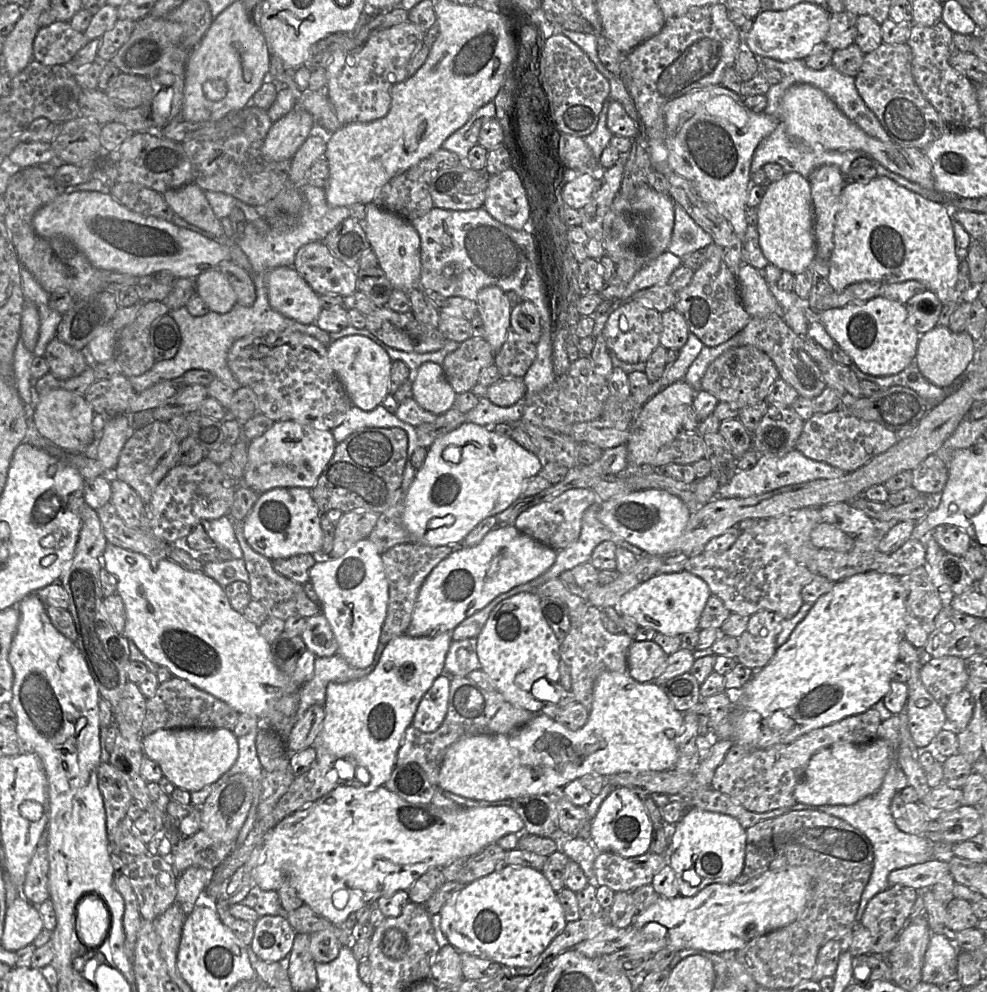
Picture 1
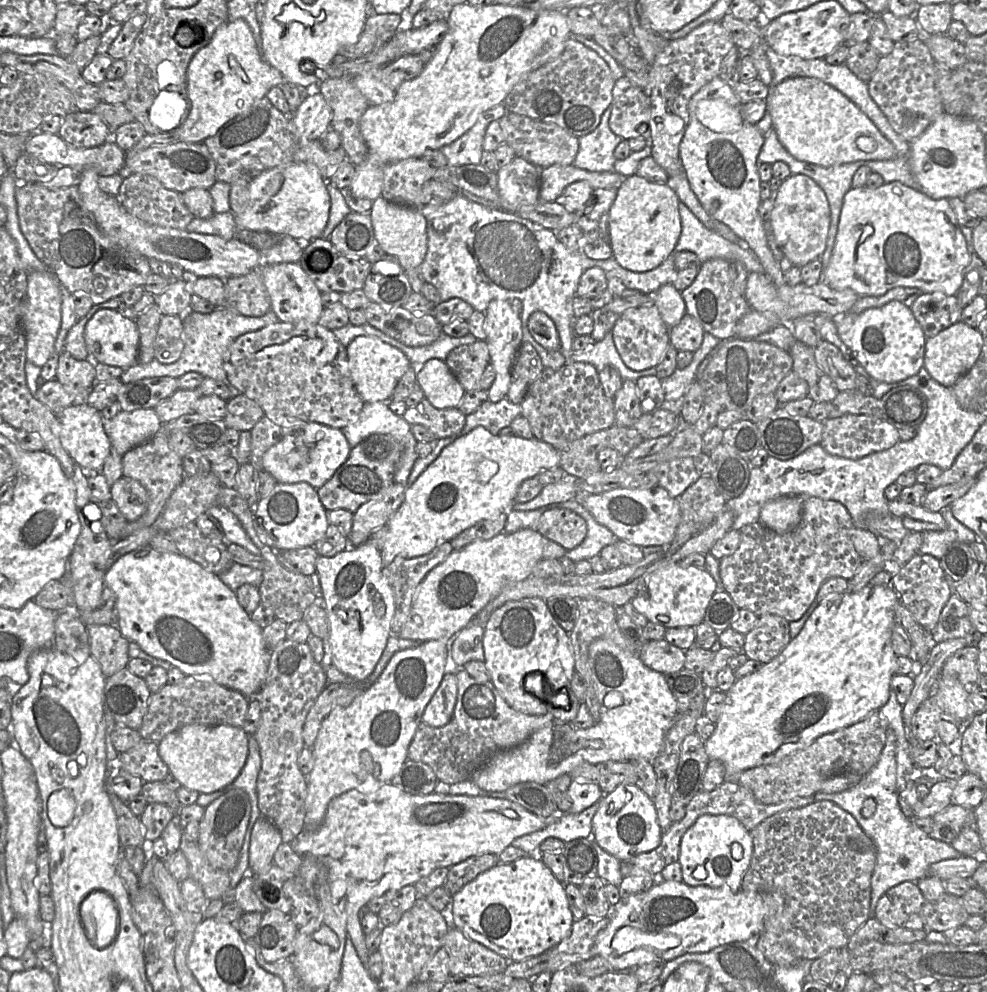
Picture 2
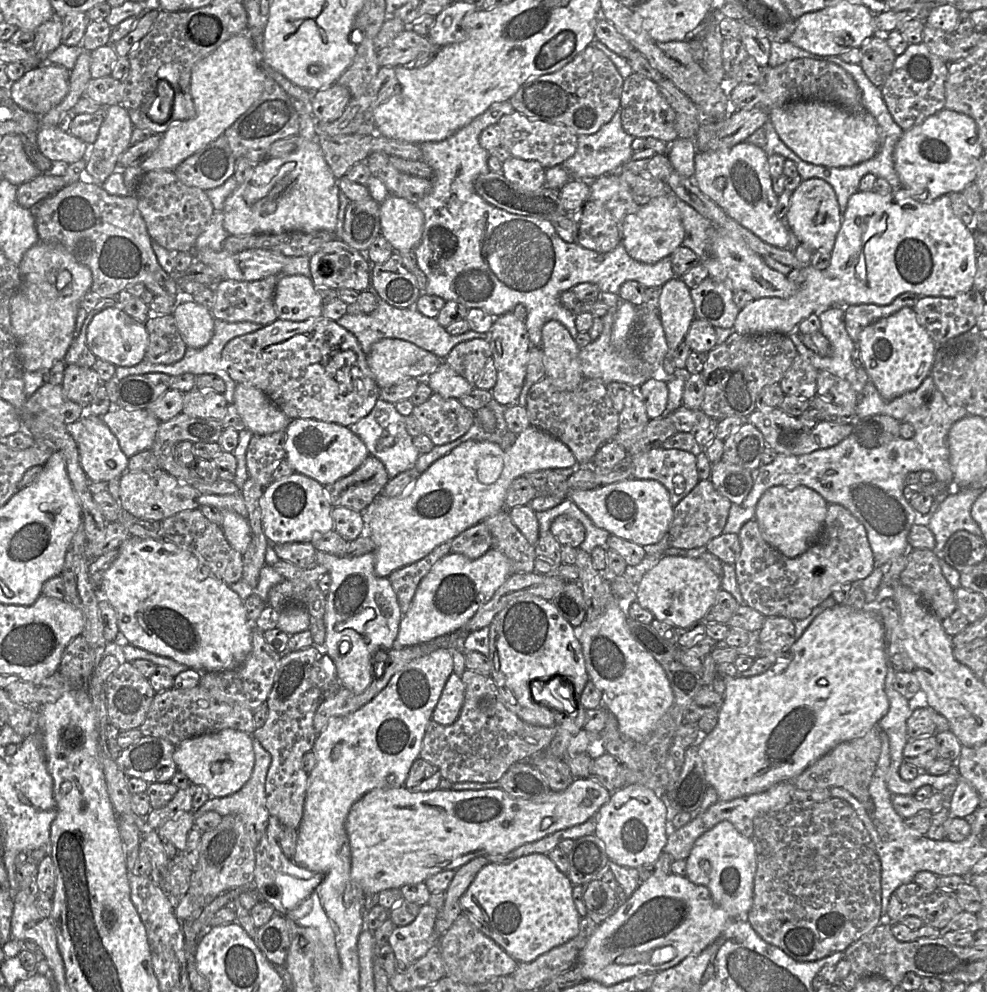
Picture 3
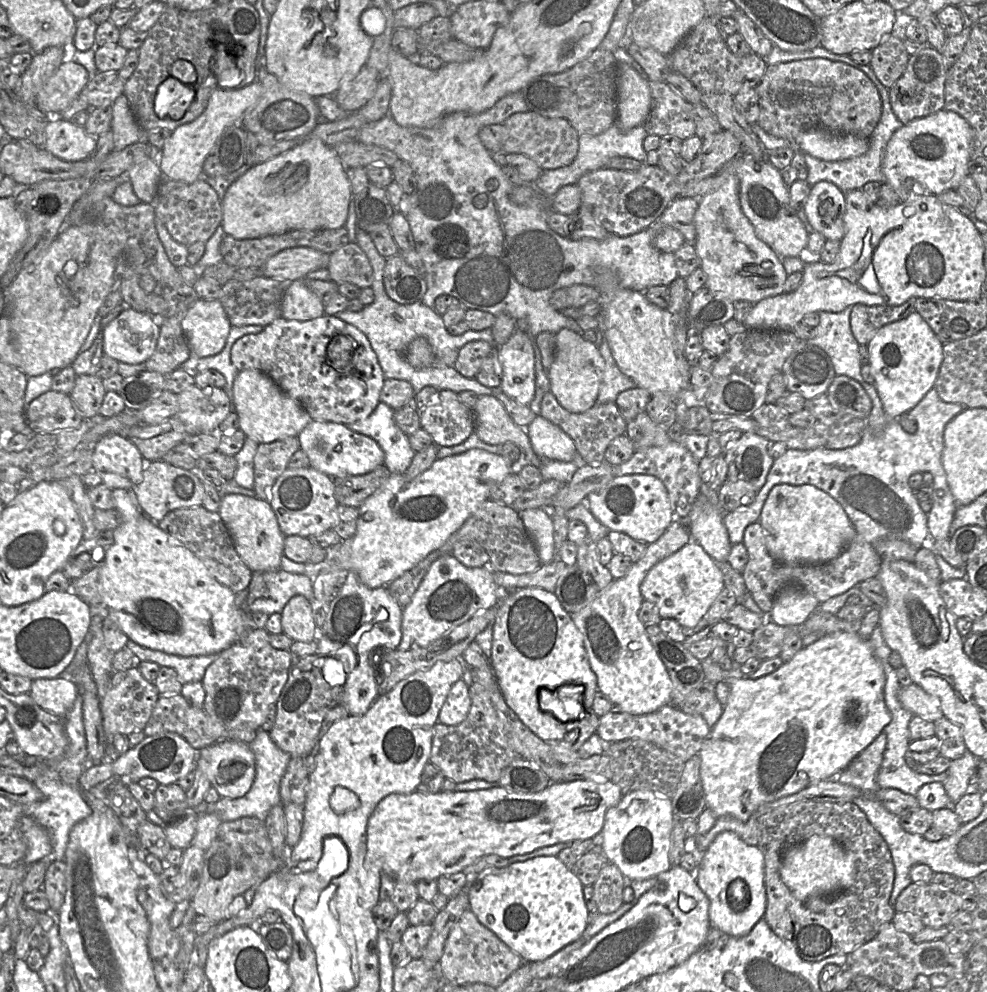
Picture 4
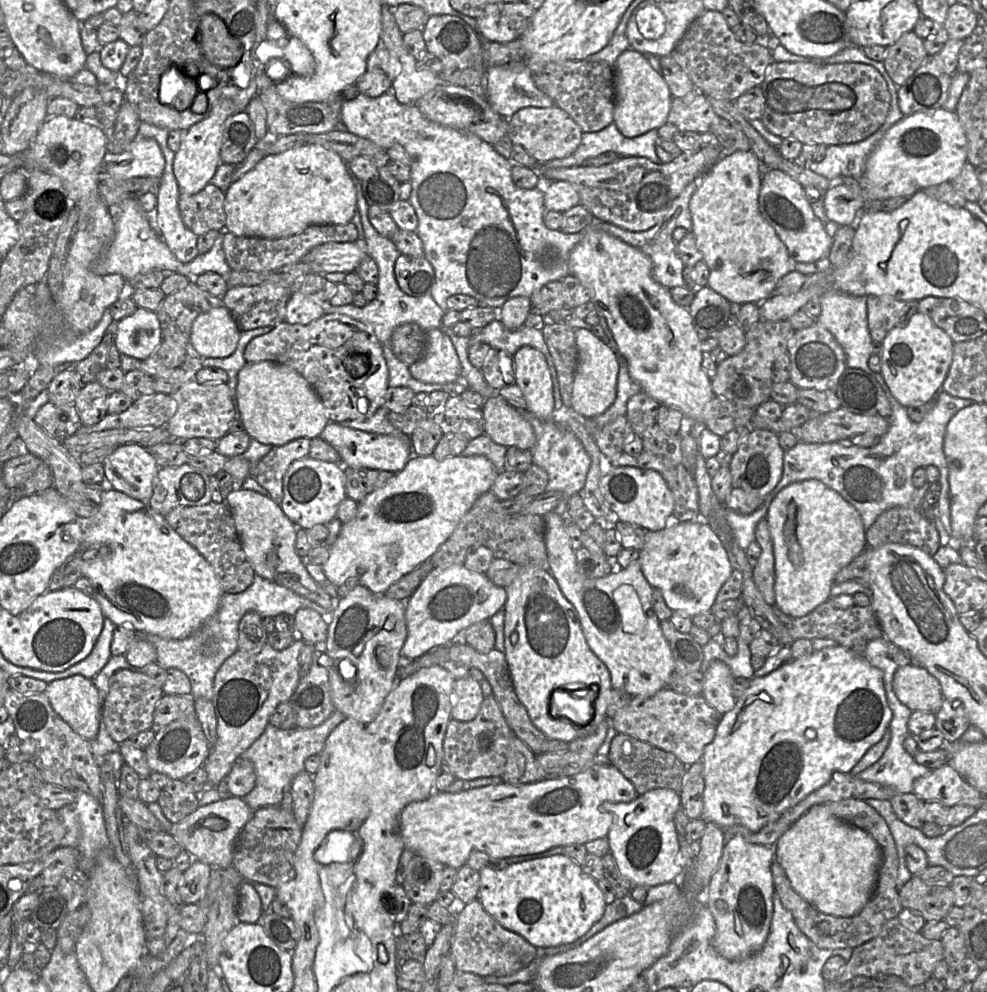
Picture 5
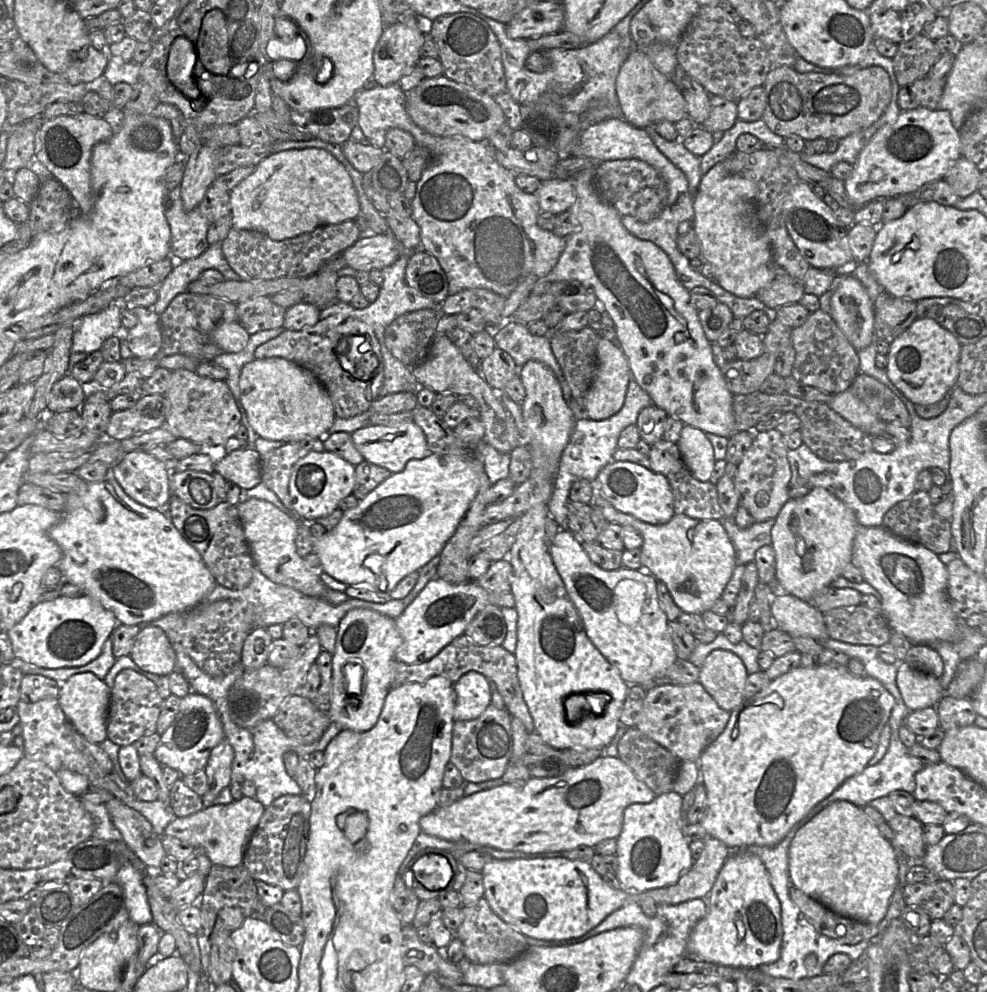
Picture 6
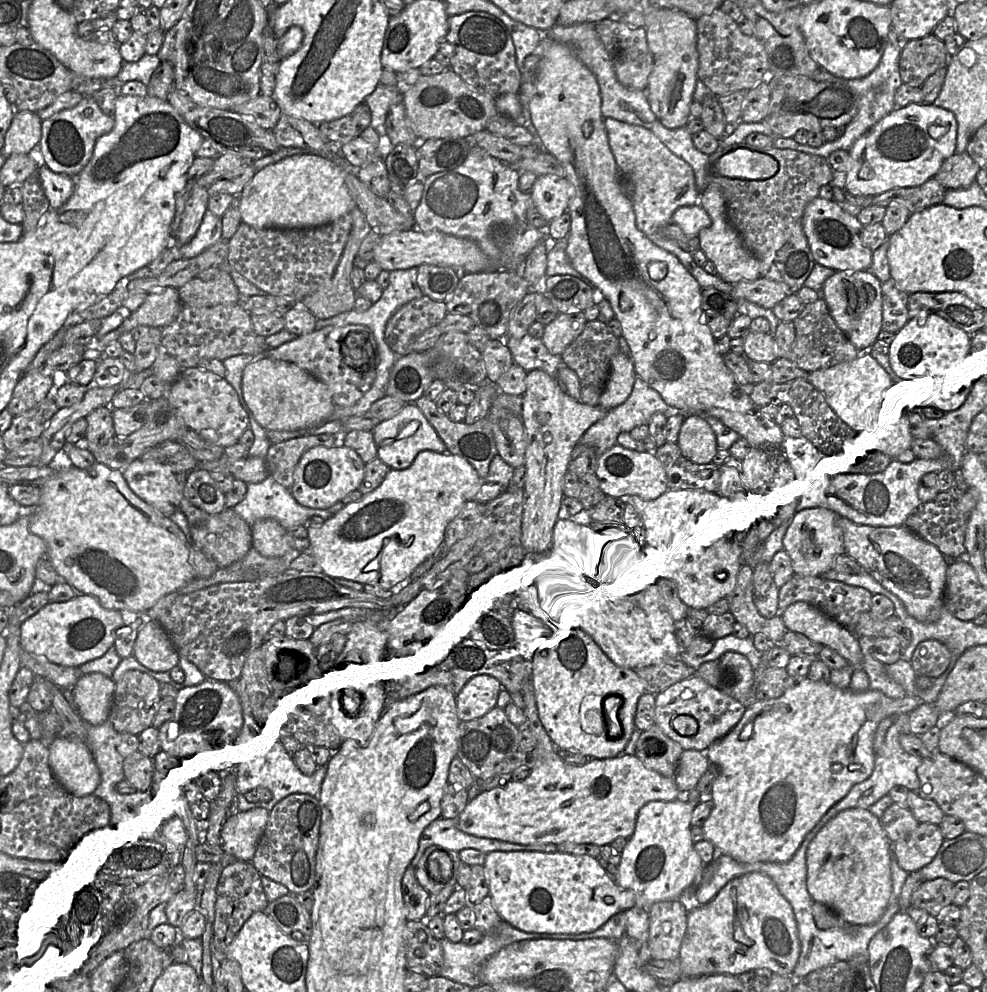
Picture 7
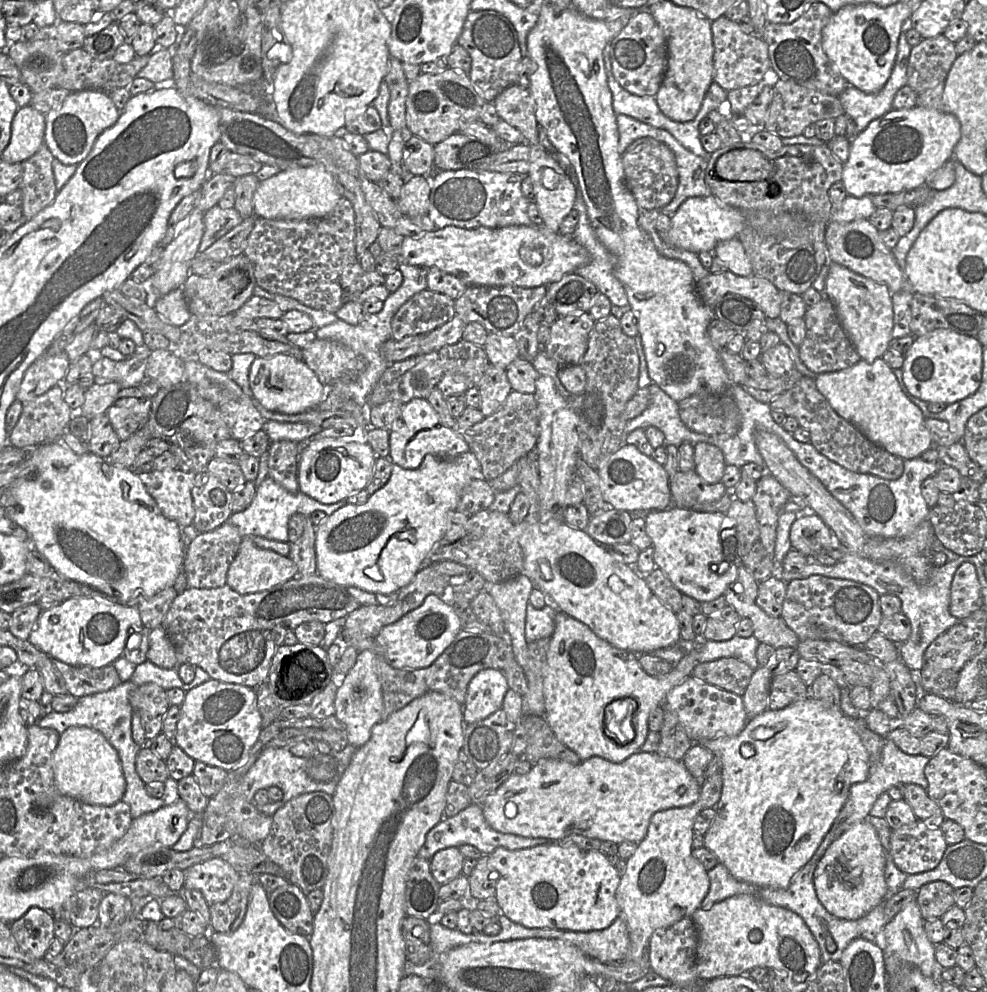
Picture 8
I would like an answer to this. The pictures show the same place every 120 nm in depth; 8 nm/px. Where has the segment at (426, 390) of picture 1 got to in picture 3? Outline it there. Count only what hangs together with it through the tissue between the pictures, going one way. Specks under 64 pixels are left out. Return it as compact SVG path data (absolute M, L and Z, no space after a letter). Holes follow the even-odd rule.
M445 361L425 381L434 393L444 398L460 399L474 387Z

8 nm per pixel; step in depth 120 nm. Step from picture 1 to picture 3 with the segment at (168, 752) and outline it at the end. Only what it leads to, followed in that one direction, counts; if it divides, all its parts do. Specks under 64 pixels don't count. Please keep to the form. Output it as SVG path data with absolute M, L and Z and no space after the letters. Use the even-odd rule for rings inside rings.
M234 729L203 734L176 746L173 760L191 784L203 787L211 797L226 797L239 791L249 780L255 757L252 735Z

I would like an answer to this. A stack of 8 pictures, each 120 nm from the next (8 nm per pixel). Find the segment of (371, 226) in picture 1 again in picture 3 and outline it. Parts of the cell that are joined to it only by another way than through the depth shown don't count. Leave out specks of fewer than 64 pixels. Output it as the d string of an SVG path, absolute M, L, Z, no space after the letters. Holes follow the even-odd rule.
M389 195L380 203L380 228L395 252L414 250L422 237L424 214L415 203Z

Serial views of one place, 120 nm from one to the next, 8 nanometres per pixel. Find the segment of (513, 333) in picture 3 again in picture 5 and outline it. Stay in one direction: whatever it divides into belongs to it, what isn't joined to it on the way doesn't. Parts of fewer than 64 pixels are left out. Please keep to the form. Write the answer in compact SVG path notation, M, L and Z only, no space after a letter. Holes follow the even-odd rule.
M522 346L512 358L514 383L523 393L526 409L541 420L552 420L553 383L545 356L531 346Z

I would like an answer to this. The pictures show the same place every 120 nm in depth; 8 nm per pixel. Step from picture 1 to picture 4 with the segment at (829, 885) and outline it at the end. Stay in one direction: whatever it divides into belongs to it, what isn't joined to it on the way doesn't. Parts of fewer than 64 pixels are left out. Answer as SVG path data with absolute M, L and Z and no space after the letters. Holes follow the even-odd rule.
M796 801L776 808L760 819L760 842L757 847L764 854L767 906L763 919L779 938L785 941L788 946L795 948L804 961L816 962L836 954L848 955L857 947L872 940L885 923L893 920L896 911L894 906L890 904L890 897L895 880L895 866L889 846L869 822L865 813L853 801ZM814 835L831 837L847 852L853 854L856 865L855 881L852 886L844 890L800 901L782 880L782 857L788 847Z

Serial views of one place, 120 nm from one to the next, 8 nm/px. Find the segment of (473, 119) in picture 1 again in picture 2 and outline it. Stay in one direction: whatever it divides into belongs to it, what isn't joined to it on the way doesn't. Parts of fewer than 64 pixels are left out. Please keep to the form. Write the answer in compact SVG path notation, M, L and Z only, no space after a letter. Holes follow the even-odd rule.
M499 104L481 113L475 124L462 136L450 144L444 145L440 151L447 159L448 166L478 165L481 161L483 138L487 126L499 120L507 113L506 107Z

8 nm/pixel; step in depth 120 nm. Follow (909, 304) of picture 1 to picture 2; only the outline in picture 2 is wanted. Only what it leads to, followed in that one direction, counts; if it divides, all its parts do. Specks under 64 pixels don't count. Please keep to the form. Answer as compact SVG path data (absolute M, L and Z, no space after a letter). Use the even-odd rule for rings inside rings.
M922 293L910 309L927 338L961 321L962 307L955 295Z

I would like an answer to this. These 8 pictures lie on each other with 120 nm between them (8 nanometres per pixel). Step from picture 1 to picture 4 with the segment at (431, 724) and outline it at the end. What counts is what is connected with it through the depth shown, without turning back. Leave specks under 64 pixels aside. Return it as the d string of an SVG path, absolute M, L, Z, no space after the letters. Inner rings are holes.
M462 680L456 681L439 712L438 723L455 726L462 723L470 710L469 686Z

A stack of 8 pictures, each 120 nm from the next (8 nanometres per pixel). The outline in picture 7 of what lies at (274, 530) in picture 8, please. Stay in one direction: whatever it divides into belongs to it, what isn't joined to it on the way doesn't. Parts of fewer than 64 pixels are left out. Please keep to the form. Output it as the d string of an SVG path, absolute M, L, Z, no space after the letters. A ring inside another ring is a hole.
M268 475L260 483L248 484L245 498L232 509L251 527L256 521L262 519L273 519L277 521L287 531L294 530L299 526L310 525L309 520L314 516L319 516L325 521L333 517L343 509L345 505L342 501L337 502L328 509L314 509L300 505L291 493L291 489L280 485L272 476Z

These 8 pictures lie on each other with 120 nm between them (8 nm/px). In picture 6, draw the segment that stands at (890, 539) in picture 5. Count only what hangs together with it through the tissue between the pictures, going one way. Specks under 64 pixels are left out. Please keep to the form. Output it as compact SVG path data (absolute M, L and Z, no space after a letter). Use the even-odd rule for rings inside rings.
M916 491L908 499L890 508L883 518L881 527L902 539L922 545L937 555L953 549L953 537L950 520L940 517L929 493Z

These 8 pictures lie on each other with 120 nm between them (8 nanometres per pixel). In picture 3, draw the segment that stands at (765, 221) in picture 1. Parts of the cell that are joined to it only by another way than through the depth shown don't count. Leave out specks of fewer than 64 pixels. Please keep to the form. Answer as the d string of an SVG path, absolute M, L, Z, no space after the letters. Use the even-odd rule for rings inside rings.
M819 178L802 180L791 194L786 218L787 227L799 244L804 244L813 251L818 249L832 251L842 225L842 218L835 191L826 181Z

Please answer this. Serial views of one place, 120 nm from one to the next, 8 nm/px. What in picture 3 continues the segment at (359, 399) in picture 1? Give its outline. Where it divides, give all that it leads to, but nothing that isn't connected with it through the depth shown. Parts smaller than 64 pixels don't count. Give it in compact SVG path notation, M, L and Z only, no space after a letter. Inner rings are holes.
M396 338L379 340L367 355L368 366L380 389L410 378L426 378L442 362L432 352Z

